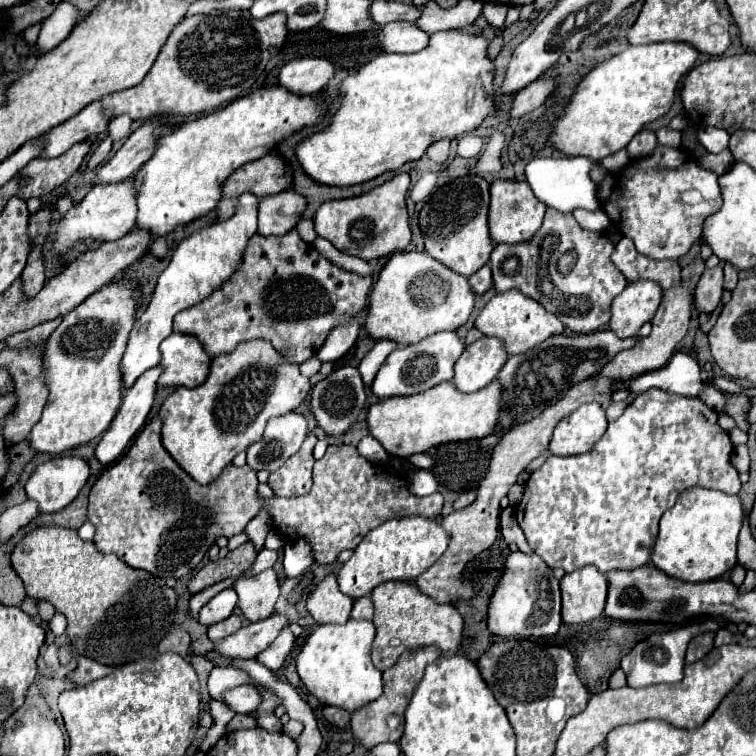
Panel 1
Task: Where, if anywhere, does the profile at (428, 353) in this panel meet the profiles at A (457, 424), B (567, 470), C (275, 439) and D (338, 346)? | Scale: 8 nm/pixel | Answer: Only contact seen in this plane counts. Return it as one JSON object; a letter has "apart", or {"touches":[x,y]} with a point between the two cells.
{"A":{"touches":[412,394]},"B":"apart","C":"apart","D":"apart"}

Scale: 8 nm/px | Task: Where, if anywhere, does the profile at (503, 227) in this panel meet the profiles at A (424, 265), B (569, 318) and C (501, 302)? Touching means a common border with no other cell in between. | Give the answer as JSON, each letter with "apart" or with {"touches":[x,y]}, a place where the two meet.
{"A":"apart","B":{"touches":[530,237]},"C":"apart"}

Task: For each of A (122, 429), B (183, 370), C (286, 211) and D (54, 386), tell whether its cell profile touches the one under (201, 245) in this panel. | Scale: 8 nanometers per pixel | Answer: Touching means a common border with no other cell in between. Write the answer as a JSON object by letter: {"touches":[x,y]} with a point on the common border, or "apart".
{"A":{"touches":[141,375]},"B":{"touches":[159,346]},"C":{"touches":[256,215]},"D":{"touches":[123,354]}}

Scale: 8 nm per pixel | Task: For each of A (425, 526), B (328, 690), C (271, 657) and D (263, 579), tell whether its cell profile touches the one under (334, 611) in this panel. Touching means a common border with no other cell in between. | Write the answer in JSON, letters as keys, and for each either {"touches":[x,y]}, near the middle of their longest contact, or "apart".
{"A":{"touches":[341,590]},"B":{"touches":[333,623]},"C":"apart","D":"apart"}

